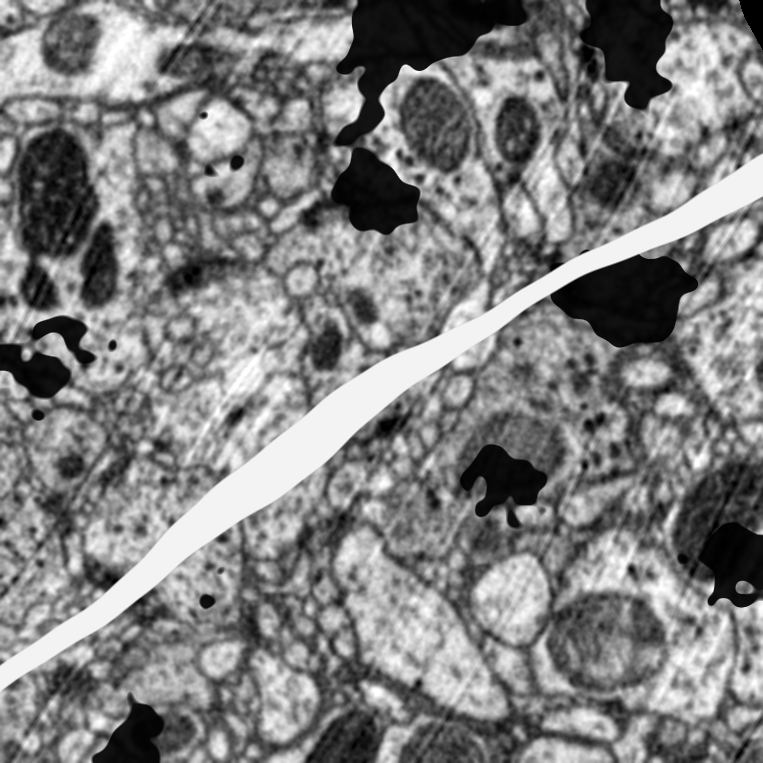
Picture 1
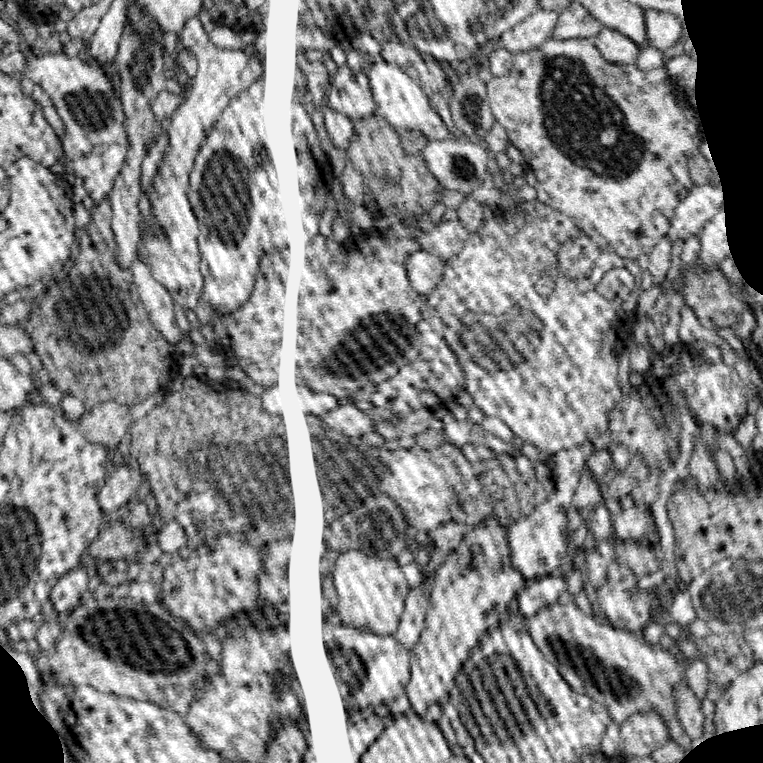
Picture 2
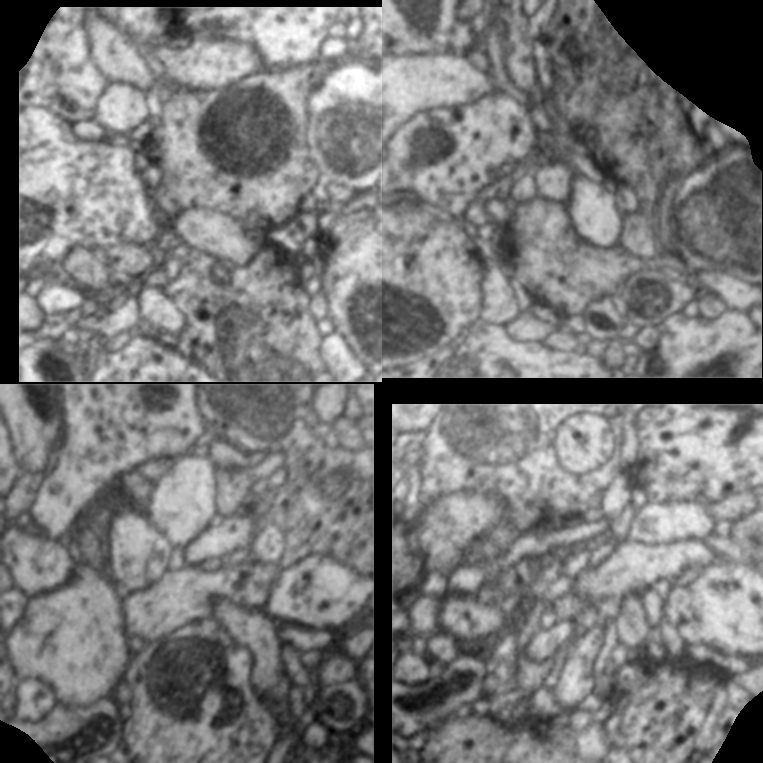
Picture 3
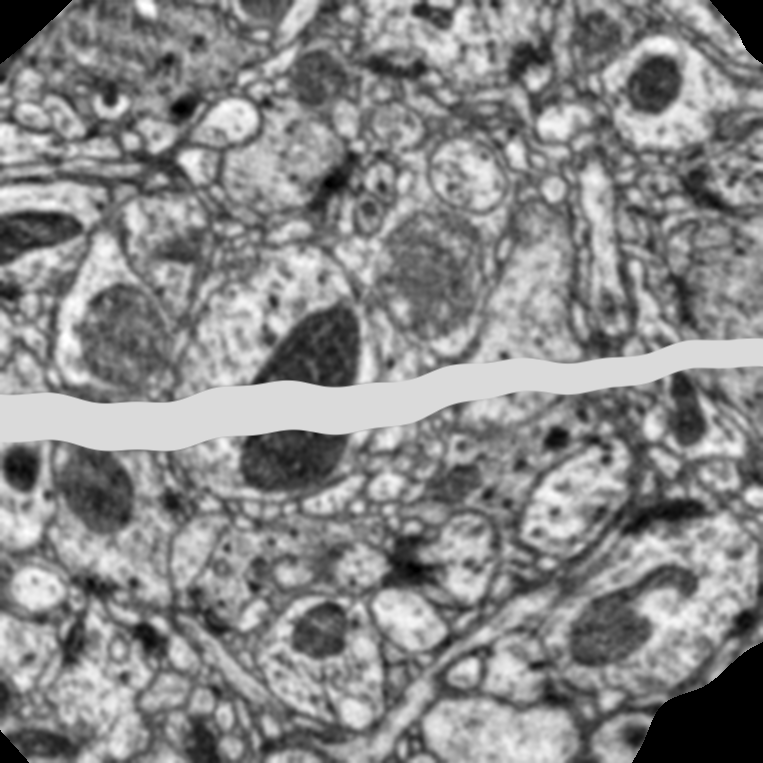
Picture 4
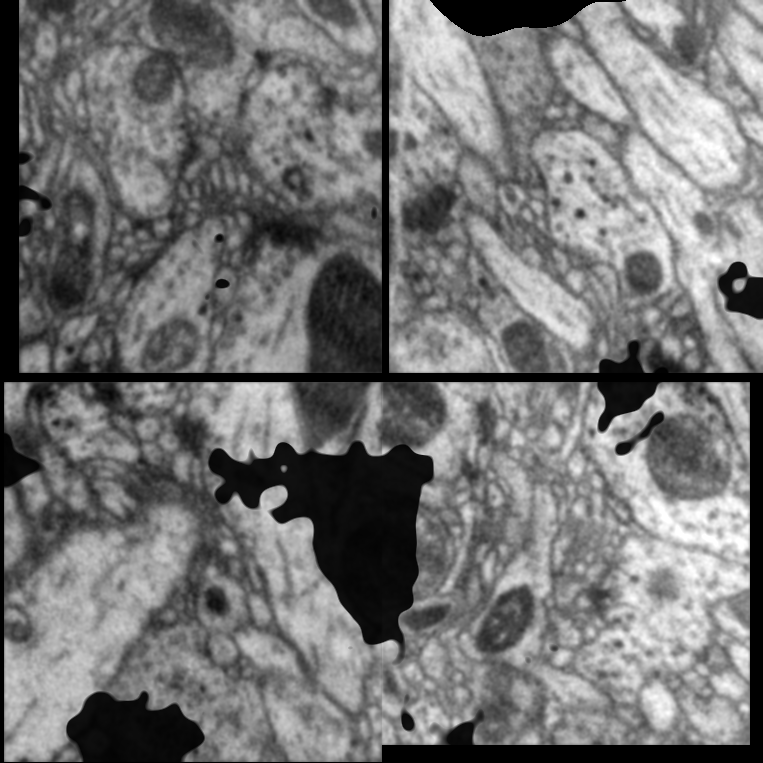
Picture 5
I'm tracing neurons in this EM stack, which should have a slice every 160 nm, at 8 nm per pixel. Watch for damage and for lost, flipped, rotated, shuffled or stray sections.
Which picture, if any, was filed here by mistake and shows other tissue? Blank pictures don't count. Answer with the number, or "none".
5

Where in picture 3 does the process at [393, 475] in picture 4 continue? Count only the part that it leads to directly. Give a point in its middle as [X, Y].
[331, 399]

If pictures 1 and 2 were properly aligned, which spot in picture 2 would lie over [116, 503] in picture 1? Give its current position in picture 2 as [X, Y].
[692, 358]

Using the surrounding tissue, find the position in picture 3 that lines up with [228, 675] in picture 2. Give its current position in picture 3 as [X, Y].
[56, 449]

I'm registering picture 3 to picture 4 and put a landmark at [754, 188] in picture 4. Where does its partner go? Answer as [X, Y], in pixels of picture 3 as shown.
[653, 742]

